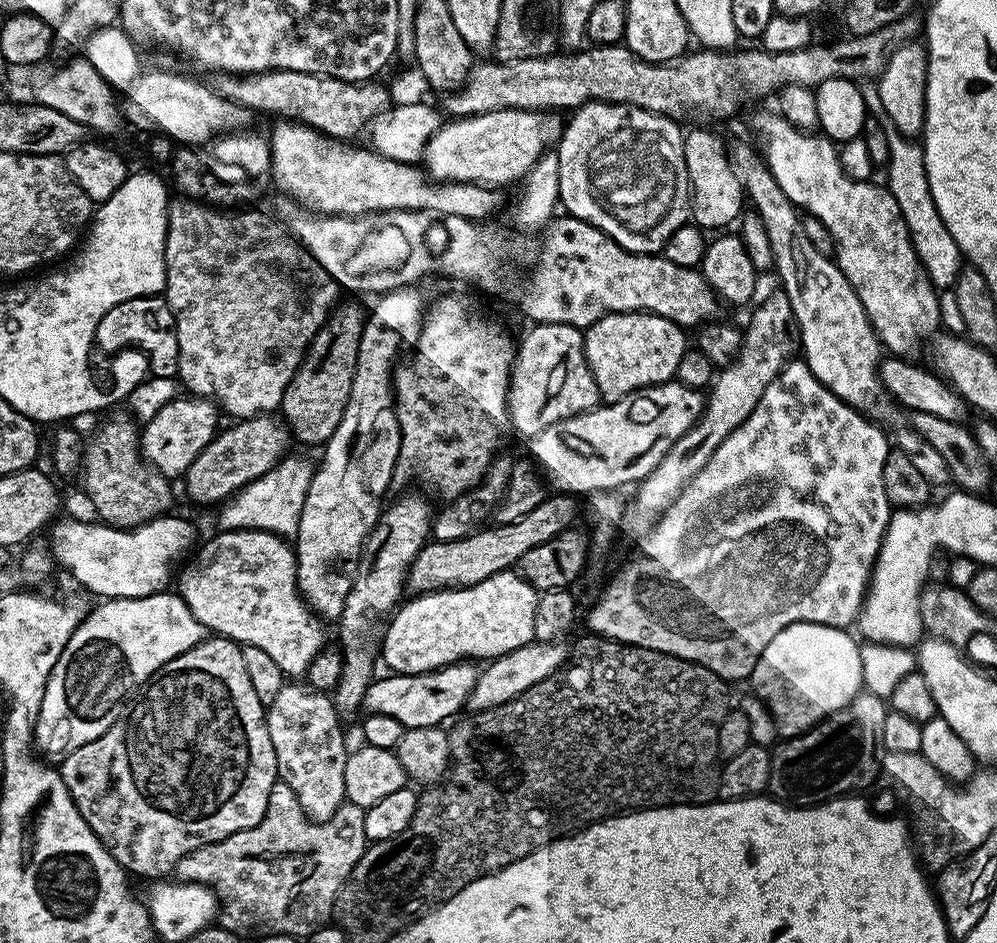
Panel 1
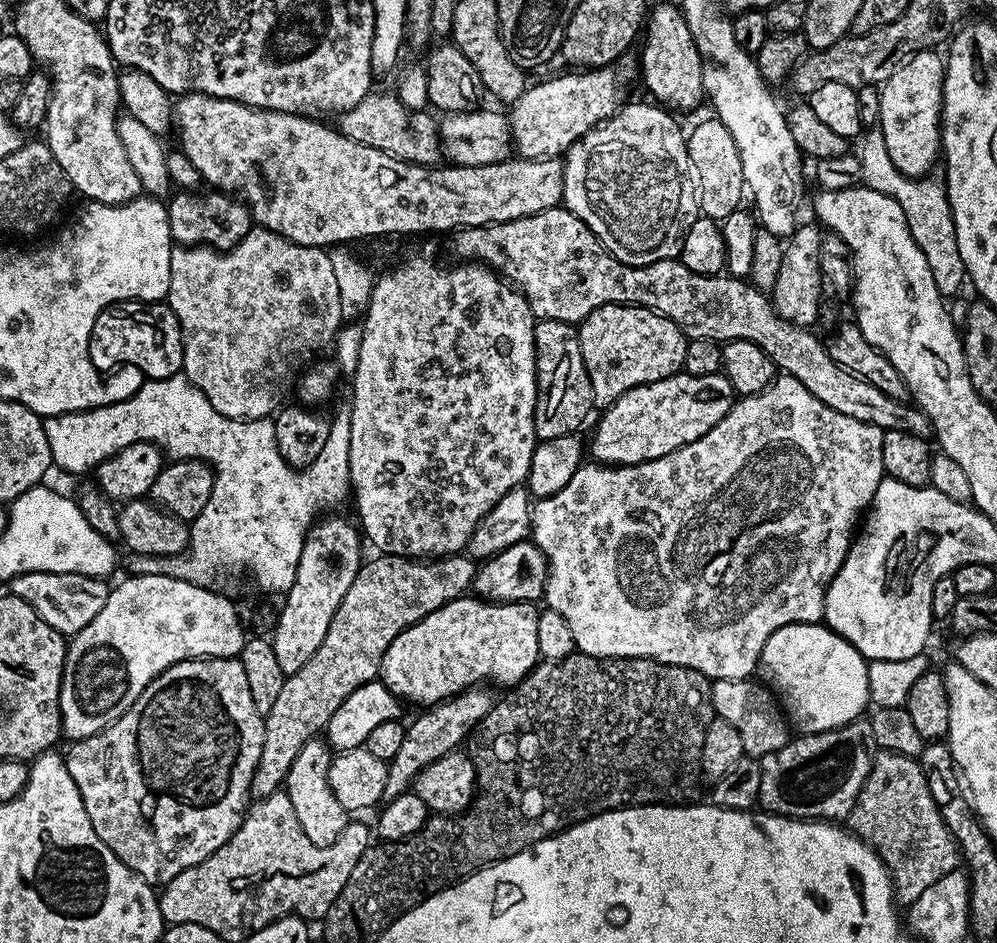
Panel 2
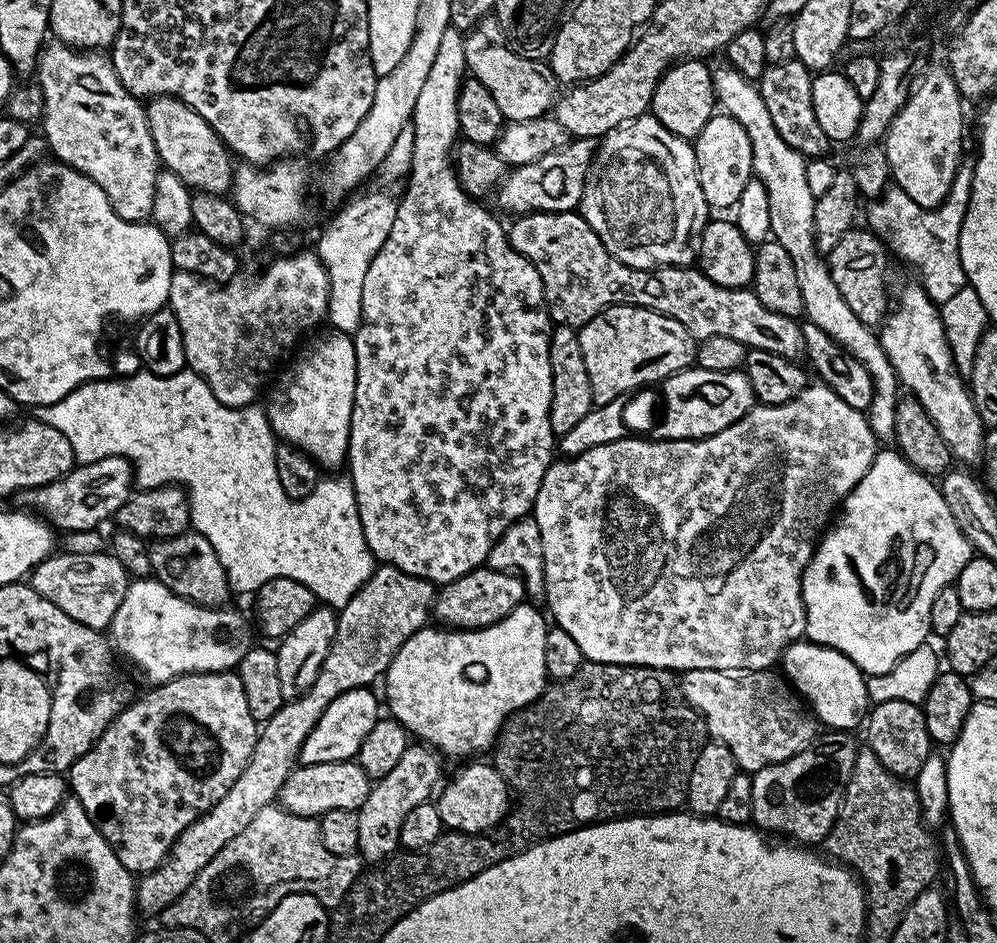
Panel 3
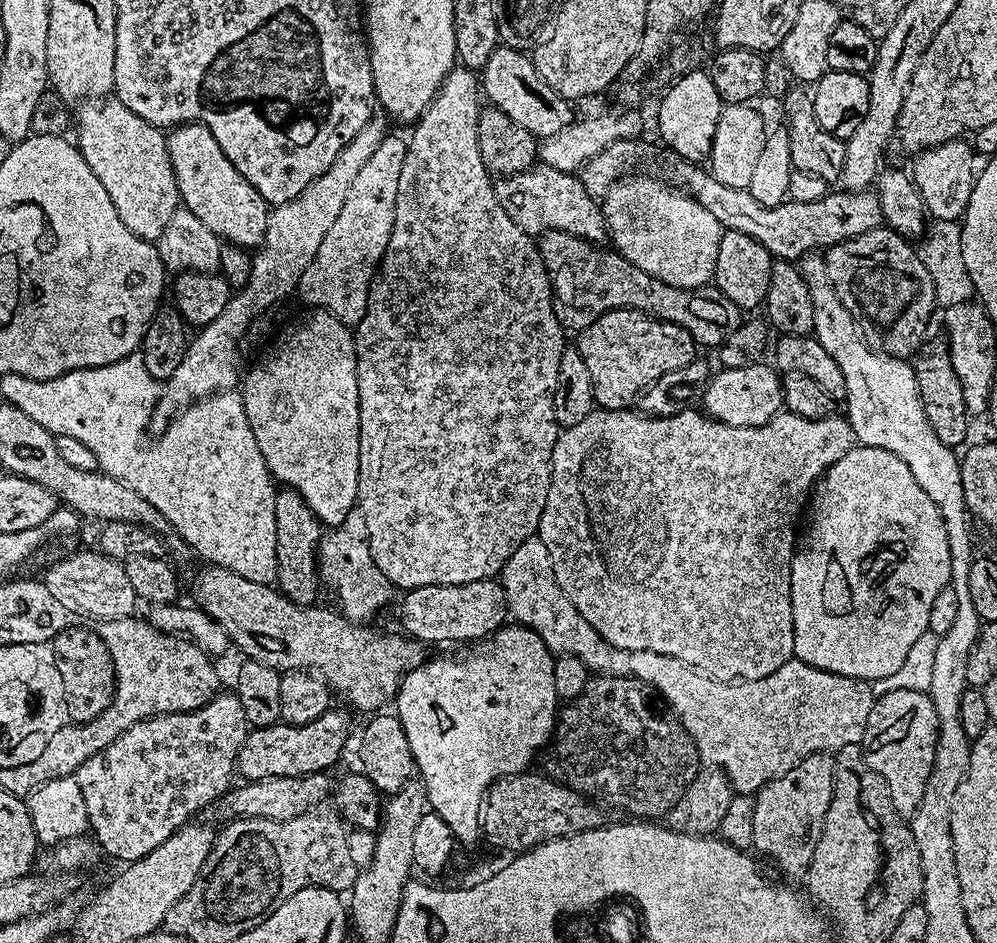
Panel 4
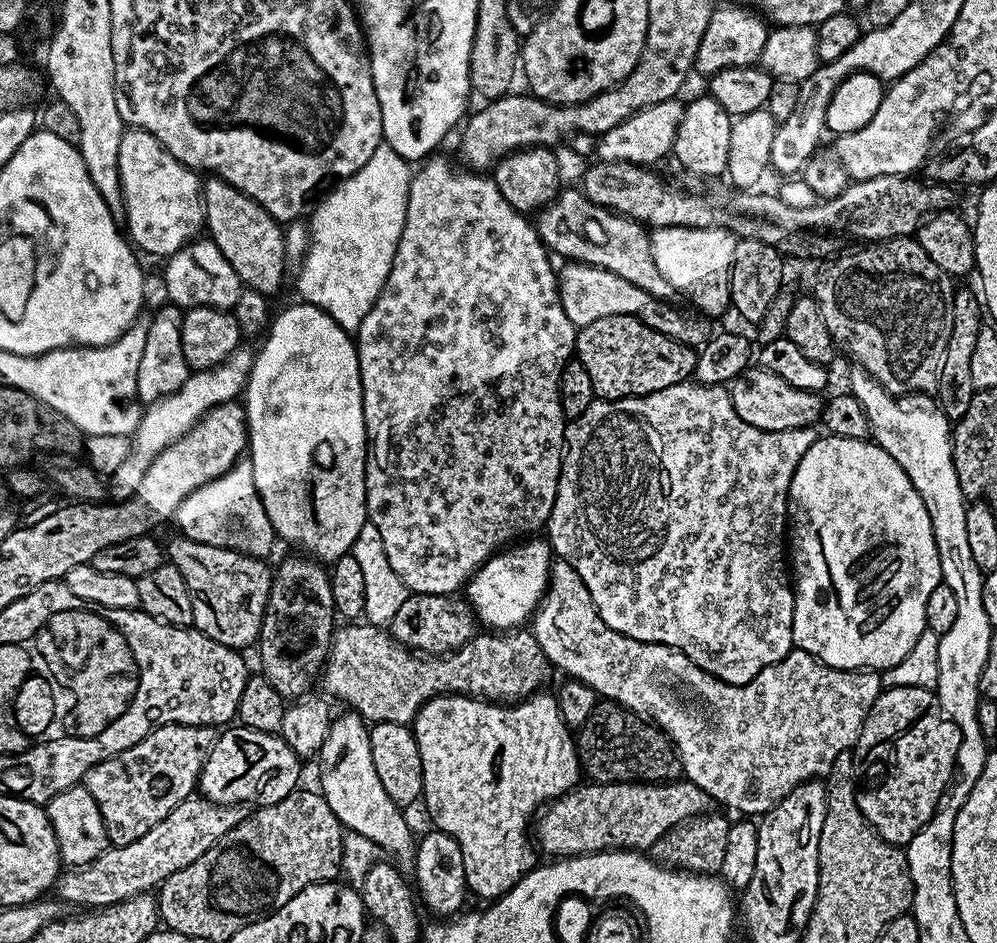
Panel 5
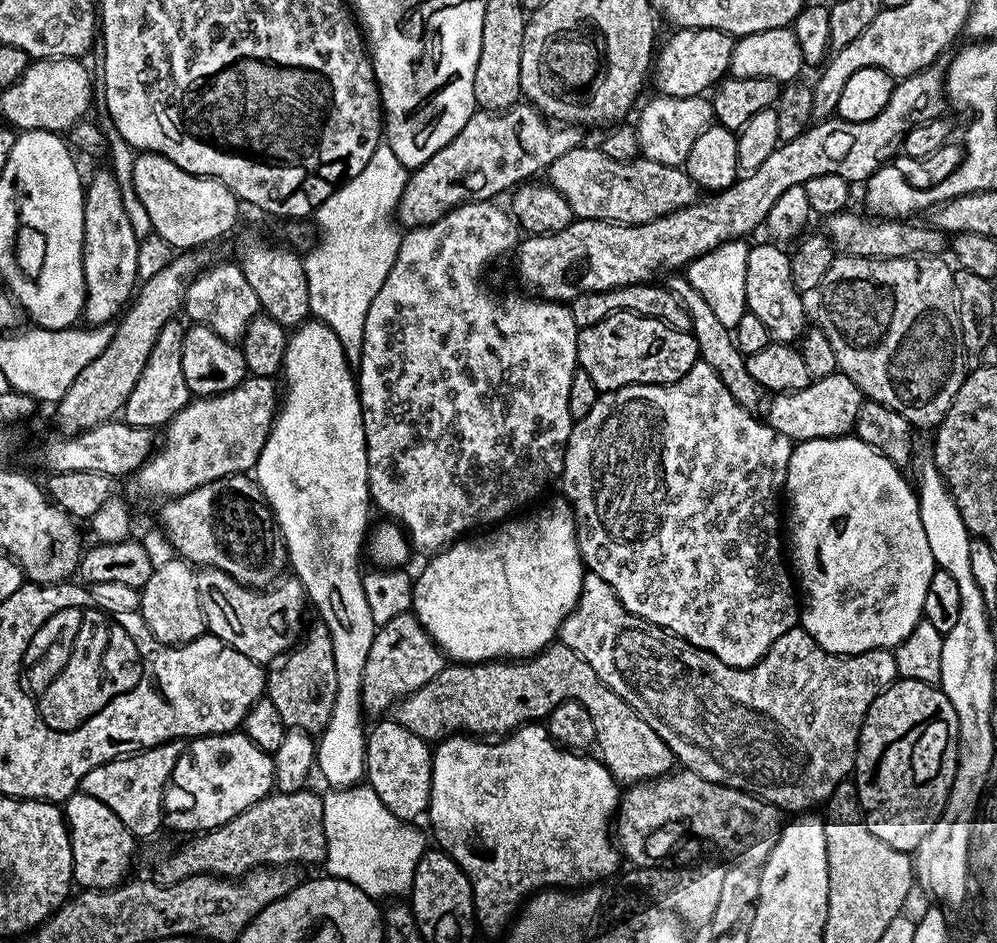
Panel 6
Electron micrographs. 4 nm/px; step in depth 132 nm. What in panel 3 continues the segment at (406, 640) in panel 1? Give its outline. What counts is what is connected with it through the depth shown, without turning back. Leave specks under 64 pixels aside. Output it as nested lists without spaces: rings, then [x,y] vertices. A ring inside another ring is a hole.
[[[532,602],[519,604],[510,614],[506,614],[506,618],[502,618],[498,622],[494,622],[485,628],[466,628],[463,630],[449,630],[443,626],[432,628],[433,626],[425,626],[419,632],[415,632],[408,641],[398,650],[398,654],[394,654],[394,658],[390,662],[387,672],[382,677],[382,685],[384,684],[384,696],[386,708],[390,711],[391,719],[397,720],[404,729],[409,732],[417,741],[423,742],[430,748],[436,749],[441,757],[448,756],[468,756],[464,758],[472,758],[475,752],[487,753],[489,749],[496,743],[496,737],[500,735],[501,728],[504,727],[505,720],[514,713],[519,712],[527,704],[534,703],[544,692],[546,685],[549,683],[548,671],[546,670],[546,634],[548,633],[550,624],[546,619],[545,613],[535,608]]]

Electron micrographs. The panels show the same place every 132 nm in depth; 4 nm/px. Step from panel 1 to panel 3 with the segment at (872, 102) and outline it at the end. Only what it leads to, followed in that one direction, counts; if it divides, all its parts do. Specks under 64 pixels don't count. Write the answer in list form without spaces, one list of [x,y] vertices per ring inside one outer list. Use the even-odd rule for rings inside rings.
[[[974,150],[965,151],[960,156],[950,194],[936,208],[918,206],[905,191],[895,186],[886,188],[884,195],[867,203],[869,206],[866,210],[865,225],[879,236],[886,235],[888,230],[891,251],[895,255],[898,253],[902,259],[917,268],[922,274],[921,287],[938,306],[951,299],[968,284],[965,271],[962,270],[960,236],[962,222],[969,208],[978,156],[979,153]]]

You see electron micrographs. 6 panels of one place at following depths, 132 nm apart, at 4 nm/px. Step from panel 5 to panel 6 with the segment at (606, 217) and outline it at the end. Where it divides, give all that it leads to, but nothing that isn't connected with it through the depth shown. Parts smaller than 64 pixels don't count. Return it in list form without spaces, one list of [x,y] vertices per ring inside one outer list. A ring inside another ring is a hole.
[[[672,274],[669,276],[672,277],[666,280],[666,286],[684,303],[684,308],[690,314],[691,333],[698,342],[700,360],[706,366],[710,366],[710,370],[714,370],[714,374],[718,374],[718,378],[722,378],[722,386],[726,386],[726,390],[730,390],[734,402],[738,402],[738,406],[756,410],[760,403],[762,403],[761,405],[765,403],[766,390],[761,384],[754,382],[750,370],[746,370],[746,356],[736,347],[733,329],[722,326],[722,322],[714,314],[714,309],[710,307],[710,302],[706,302],[706,298],[702,298],[702,294],[698,294],[698,290],[694,290],[687,275]]]

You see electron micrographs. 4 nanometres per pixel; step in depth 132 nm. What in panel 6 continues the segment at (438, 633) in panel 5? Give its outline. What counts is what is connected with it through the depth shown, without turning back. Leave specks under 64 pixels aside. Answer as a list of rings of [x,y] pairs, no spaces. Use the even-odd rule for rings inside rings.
[[[411,611],[390,618],[390,622],[379,625],[376,637],[366,658],[366,670],[362,678],[360,702],[365,713],[384,712],[400,703],[414,690],[426,686],[446,667],[446,657],[432,635],[424,629],[422,622]]]

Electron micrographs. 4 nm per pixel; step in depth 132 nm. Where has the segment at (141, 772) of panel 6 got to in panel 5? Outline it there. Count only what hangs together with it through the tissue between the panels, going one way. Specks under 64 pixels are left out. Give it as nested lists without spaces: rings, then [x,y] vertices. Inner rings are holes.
[[[164,724],[146,734],[142,742],[98,762],[84,775],[82,783],[90,790],[94,802],[98,802],[102,822],[113,845],[129,844],[134,838],[142,838],[142,834],[158,826],[174,806],[197,791],[200,771],[217,735],[217,729],[207,724]]]

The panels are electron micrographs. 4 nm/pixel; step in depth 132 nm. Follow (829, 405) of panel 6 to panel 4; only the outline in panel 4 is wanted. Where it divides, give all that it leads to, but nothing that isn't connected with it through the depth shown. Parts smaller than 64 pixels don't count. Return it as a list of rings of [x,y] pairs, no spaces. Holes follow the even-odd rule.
[[[761,362],[754,366],[717,371],[703,389],[703,411],[712,419],[735,428],[757,428],[773,420],[784,403],[784,390],[777,369],[766,365]]]

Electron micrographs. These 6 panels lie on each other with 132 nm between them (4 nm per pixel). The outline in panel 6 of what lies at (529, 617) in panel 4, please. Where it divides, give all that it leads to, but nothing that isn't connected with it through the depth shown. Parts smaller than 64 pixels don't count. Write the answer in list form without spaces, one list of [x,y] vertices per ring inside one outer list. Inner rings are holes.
[[[585,571],[582,594],[576,603],[576,609],[562,622],[558,640],[559,643],[570,646],[570,650],[577,652],[583,660],[590,662],[590,666],[594,666],[594,674],[598,674],[598,678],[602,678],[602,682],[606,682],[606,686],[610,686],[614,694],[621,696],[643,720],[650,722],[650,726],[660,735],[662,742],[670,746],[673,757],[679,763],[681,760],[684,763],[681,765],[686,766],[687,771],[696,772],[710,782],[718,782],[731,788],[742,788],[745,792],[751,792],[753,796],[759,796],[760,799],[775,804],[781,810],[789,808],[792,814],[811,809],[808,808],[811,804],[823,805],[829,794],[847,777],[844,775],[847,772],[849,775],[853,771],[856,762],[856,745],[860,743],[860,727],[864,725],[866,714],[874,698],[878,698],[878,694],[882,694],[898,676],[896,657],[889,649],[875,648],[869,652],[859,652],[856,656],[838,656],[834,652],[825,652],[822,646],[818,646],[818,642],[814,642],[812,635],[800,626],[792,628],[786,634],[782,634],[782,638],[774,641],[770,650],[754,667],[731,668],[718,658],[714,658],[714,654],[696,648],[680,636],[667,632],[665,628],[660,628],[657,624],[651,624],[627,612],[620,605],[618,594],[610,586],[610,582],[602,582],[598,574],[589,571]]]

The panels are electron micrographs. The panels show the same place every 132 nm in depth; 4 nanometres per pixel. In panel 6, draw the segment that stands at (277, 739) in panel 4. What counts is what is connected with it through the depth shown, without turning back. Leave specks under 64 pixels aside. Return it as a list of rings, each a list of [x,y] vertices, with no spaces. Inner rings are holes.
[[[243,731],[221,732],[218,736],[202,736],[191,741],[189,748],[185,747],[180,753],[178,762],[172,771],[172,779],[168,781],[168,789],[164,792],[164,820],[172,828],[177,828],[180,832],[188,832],[184,834],[199,834],[207,832],[211,829],[222,826],[226,822],[230,822],[230,818],[234,818],[238,814],[242,814],[242,810],[246,810],[250,806],[254,806],[254,802],[258,802],[262,797],[269,795],[273,791],[276,779],[274,778],[274,766],[272,765],[272,757],[267,752],[258,750],[258,746],[254,746],[254,742],[250,742],[250,738],[244,736]]]

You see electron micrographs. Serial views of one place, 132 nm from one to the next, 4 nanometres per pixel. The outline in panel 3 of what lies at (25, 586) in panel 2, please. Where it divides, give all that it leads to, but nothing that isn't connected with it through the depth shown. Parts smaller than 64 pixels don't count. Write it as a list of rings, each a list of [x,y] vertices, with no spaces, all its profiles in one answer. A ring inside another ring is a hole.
[[[107,551],[104,552],[64,552],[47,556],[37,568],[32,569],[30,573],[30,583],[32,589],[42,598],[54,602],[58,610],[70,614],[78,622],[97,630],[104,630],[109,627],[118,614],[118,606],[122,606],[122,598],[126,598],[126,590],[130,583],[130,577],[126,570],[122,570],[122,562],[114,558]]]

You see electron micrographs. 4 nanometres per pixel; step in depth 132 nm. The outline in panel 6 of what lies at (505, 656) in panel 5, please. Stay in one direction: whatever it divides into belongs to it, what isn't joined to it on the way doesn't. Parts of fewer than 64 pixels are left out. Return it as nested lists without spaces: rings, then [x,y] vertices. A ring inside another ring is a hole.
[[[553,642],[527,658],[486,660],[483,664],[449,663],[434,679],[426,682],[426,686],[414,690],[395,705],[394,718],[406,730],[410,730],[410,734],[418,734],[418,738],[429,742],[439,742],[463,732],[476,738],[492,738],[497,734],[511,734],[529,722],[543,721],[552,713],[554,706],[567,700],[577,700],[582,706],[586,706],[586,710],[590,710],[590,718],[594,718],[596,731],[595,747],[600,748],[599,759],[603,760],[617,781],[631,786],[645,780],[656,780],[673,771],[674,757],[670,746],[662,742],[650,722],[643,720],[621,696],[614,694],[614,690],[610,690],[610,686],[606,686],[606,682],[602,682],[602,678],[594,674],[594,666],[590,666],[590,662],[570,650],[570,646],[559,642]]]

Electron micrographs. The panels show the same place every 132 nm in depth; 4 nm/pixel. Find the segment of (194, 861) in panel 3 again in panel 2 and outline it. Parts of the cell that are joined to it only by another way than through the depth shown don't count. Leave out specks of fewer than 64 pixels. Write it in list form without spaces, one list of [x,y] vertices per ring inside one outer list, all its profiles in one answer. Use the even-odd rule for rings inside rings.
[[[376,554],[373,557],[373,560],[365,559],[361,563],[350,590],[346,590],[346,598],[342,598],[342,606],[338,606],[338,610],[334,610],[334,618],[330,618],[330,630],[326,630],[326,638],[322,642],[322,646],[318,646],[318,650],[314,650],[314,658],[310,658],[310,662],[306,662],[306,666],[302,666],[302,670],[285,676],[282,694],[278,694],[278,699],[274,701],[274,707],[264,717],[262,758],[258,758],[258,766],[254,770],[251,790],[253,797],[263,798],[281,791],[284,779],[288,777],[288,771],[294,762],[294,758],[298,758],[298,750],[302,750],[302,746],[306,746],[306,742],[310,742],[317,734],[323,733],[327,729],[330,718],[334,718],[334,710],[338,710],[338,706],[342,706],[342,702],[346,702],[346,698],[350,698],[350,694],[354,694],[354,690],[358,690],[358,686],[366,686],[370,681],[379,677],[382,658],[386,654],[390,642],[394,642],[394,638],[398,638],[398,634],[402,634],[402,630],[406,630],[410,626],[414,626],[422,618],[426,618],[426,614],[434,614],[434,610],[438,610],[452,600],[458,600],[465,595],[472,587],[472,580],[476,577],[476,569],[478,567],[477,561],[467,554],[437,556],[435,558],[409,558],[407,556],[385,556],[383,554]]]

